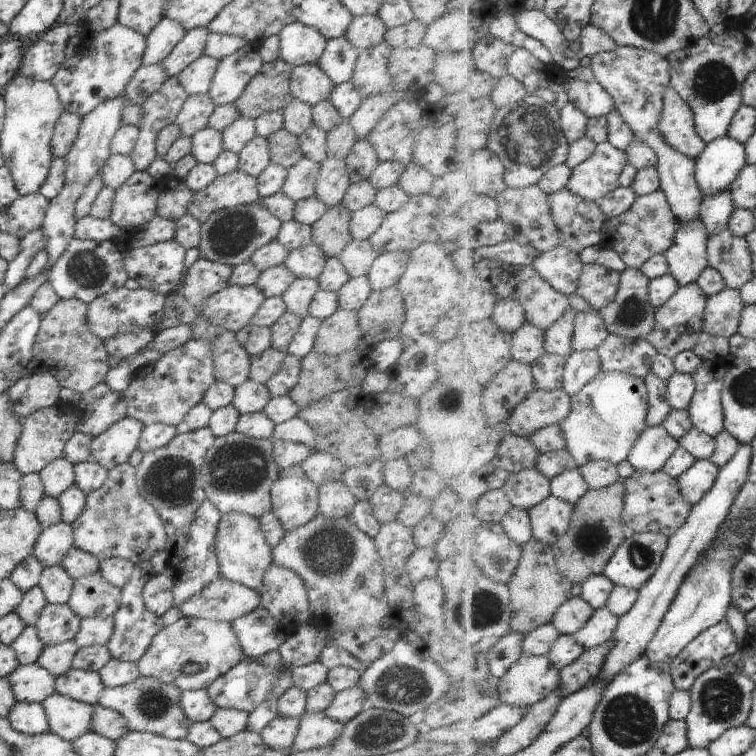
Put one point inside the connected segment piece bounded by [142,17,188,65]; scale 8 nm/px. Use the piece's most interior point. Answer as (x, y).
(160, 42)

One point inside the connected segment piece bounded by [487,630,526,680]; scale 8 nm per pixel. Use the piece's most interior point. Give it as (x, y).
(509, 651)

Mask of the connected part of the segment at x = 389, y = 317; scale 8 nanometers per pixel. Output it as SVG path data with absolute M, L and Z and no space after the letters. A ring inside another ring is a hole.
M396 288L372 292L368 302L358 310L359 326L374 340L396 338L404 324L404 304Z

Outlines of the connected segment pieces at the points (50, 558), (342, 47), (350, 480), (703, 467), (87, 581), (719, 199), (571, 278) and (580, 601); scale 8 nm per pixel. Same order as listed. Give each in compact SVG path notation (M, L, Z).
M61 521L42 530L32 555L42 567L61 565L66 554L73 548L74 536L70 523Z
M345 37L328 39L317 66L335 86L346 83L352 79L359 52Z
M376 460L370 464L362 464L358 468L348 468L342 476L342 482L350 488L353 496L358 498L357 501L366 501L378 486L382 486L382 474L384 474L384 462Z
M698 459L695 467L678 479L683 496L693 506L698 505L715 487L720 472L719 466L711 459Z
M96 573L74 580L67 606L81 620L113 617L121 606L121 589Z
M732 192L712 195L703 201L701 220L706 224L710 234L725 230L731 224L736 211Z
M565 245L542 253L533 266L555 290L568 297L579 292L587 268L582 254Z
M573 597L560 608L553 624L561 635L572 635L583 630L593 620L594 614L596 610L583 597Z

